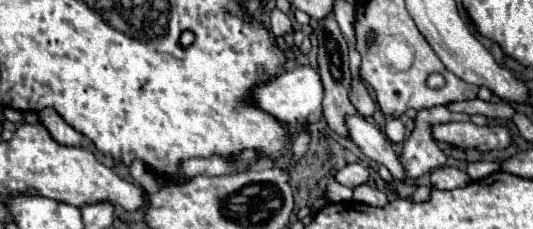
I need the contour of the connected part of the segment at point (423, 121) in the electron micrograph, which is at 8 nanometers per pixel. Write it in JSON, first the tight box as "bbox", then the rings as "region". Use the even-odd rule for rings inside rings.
{"bbox":[401,106,470,179],"region":[[[447,106],[421,109],[415,119],[415,129],[411,137],[403,143],[401,163],[405,169],[407,179],[419,179],[421,175],[443,167],[447,163],[447,156],[437,147],[431,137],[431,125],[447,123],[447,121],[466,122],[470,116],[465,113],[451,113]]]}

